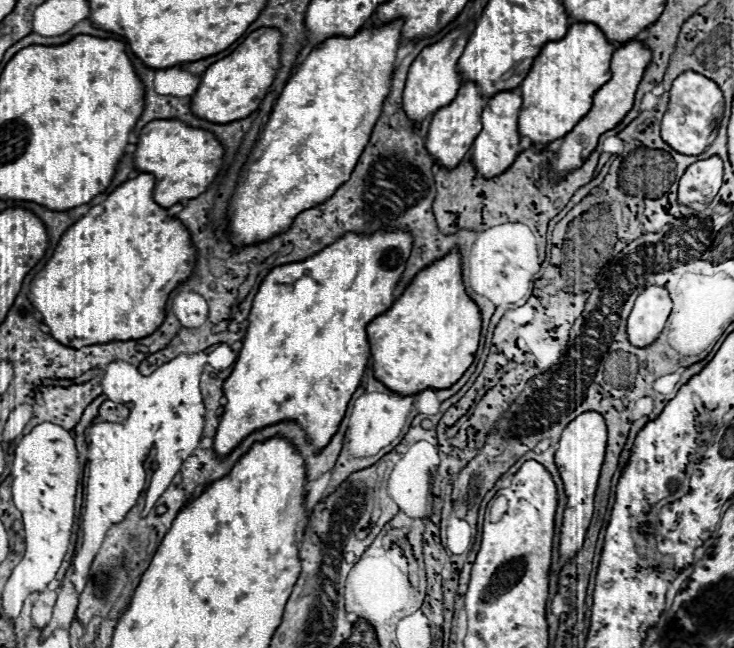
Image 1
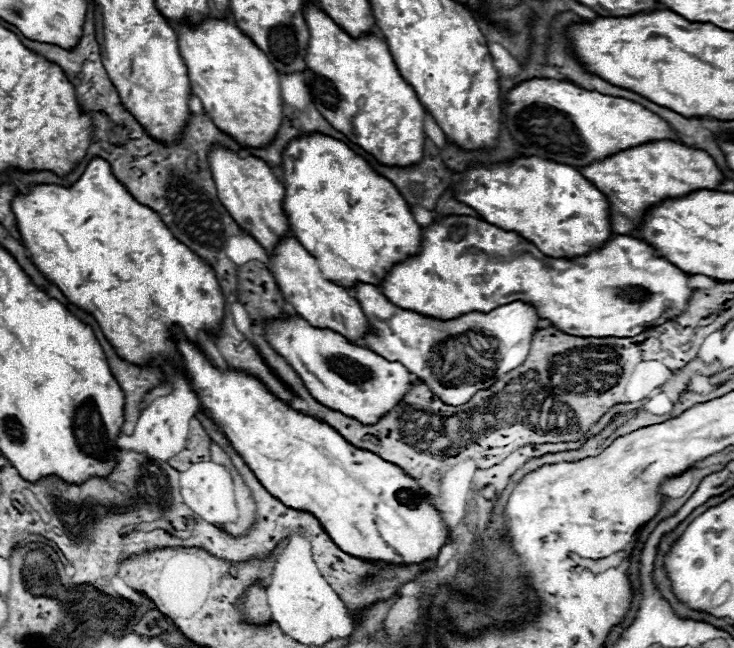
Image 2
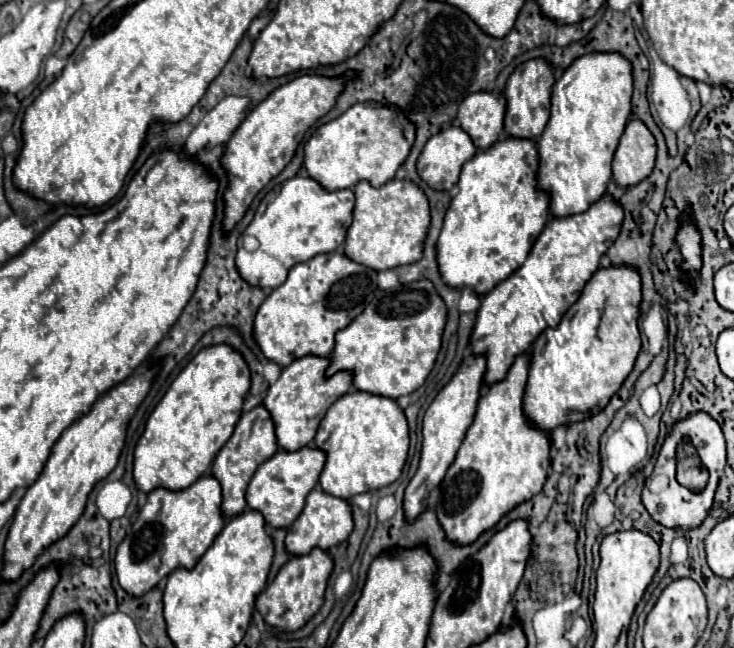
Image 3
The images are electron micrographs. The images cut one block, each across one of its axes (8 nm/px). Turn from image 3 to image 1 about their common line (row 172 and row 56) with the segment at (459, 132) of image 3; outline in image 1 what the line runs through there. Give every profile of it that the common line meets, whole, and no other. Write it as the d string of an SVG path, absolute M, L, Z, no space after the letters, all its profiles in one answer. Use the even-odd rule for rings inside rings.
M462 28L452 30L440 42L424 48L420 52L420 56L412 62L408 80L406 80L406 88L404 88L404 96L402 96L402 108L412 124L420 126L430 114L448 106L456 98L456 92L460 88L456 64L458 64L458 54L462 54L466 42L468 42L466 30L462 30Z

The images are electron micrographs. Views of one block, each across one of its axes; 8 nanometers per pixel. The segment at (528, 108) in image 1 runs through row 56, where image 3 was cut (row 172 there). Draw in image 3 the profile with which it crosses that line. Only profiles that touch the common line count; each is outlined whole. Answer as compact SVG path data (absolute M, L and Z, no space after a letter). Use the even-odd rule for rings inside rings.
M596 52L580 56L554 84L550 96L550 120L540 140L536 140L540 156L536 184L538 190L550 194L550 212L554 218L566 218L586 212L590 204L598 202L606 194L608 182L612 178L612 156L624 132L624 126L630 118L630 96L632 96L632 66L620 54Z

